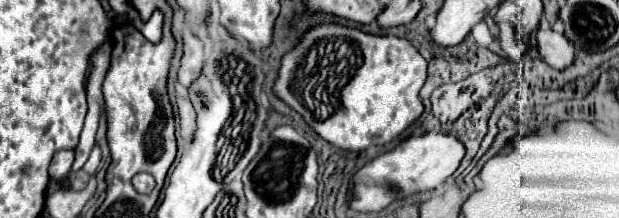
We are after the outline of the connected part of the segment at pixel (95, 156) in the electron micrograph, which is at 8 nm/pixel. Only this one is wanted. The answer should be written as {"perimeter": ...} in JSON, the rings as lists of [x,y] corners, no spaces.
{"perimeter":[[[93,147],[87,162],[82,169],[88,171],[89,175],[94,175],[96,167],[99,166],[99,162],[101,161],[101,154],[99,147]]]}

